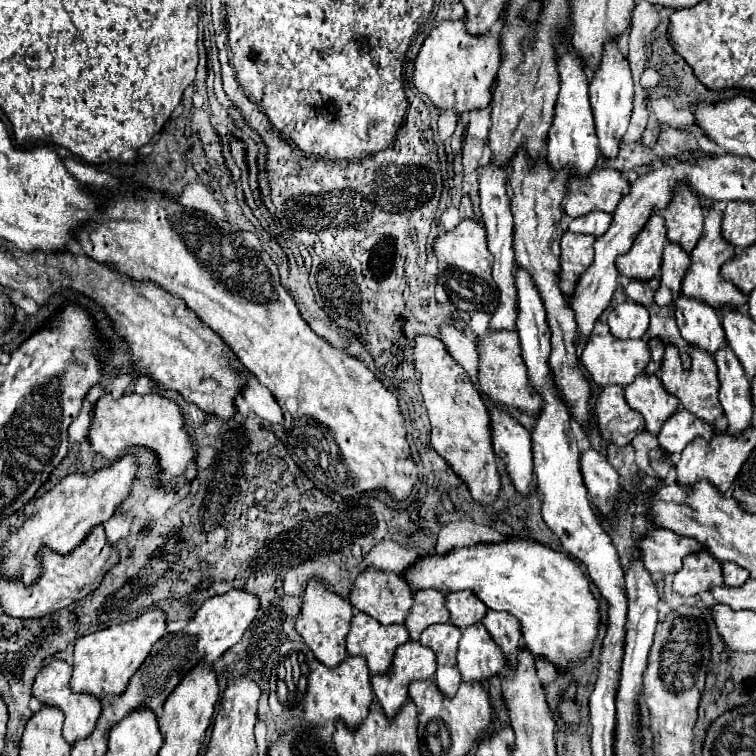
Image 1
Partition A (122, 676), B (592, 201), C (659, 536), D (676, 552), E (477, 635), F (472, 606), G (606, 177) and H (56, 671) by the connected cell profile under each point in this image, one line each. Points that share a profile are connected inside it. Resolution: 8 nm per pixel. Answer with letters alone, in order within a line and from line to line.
A
B G
C D
E
F
H

